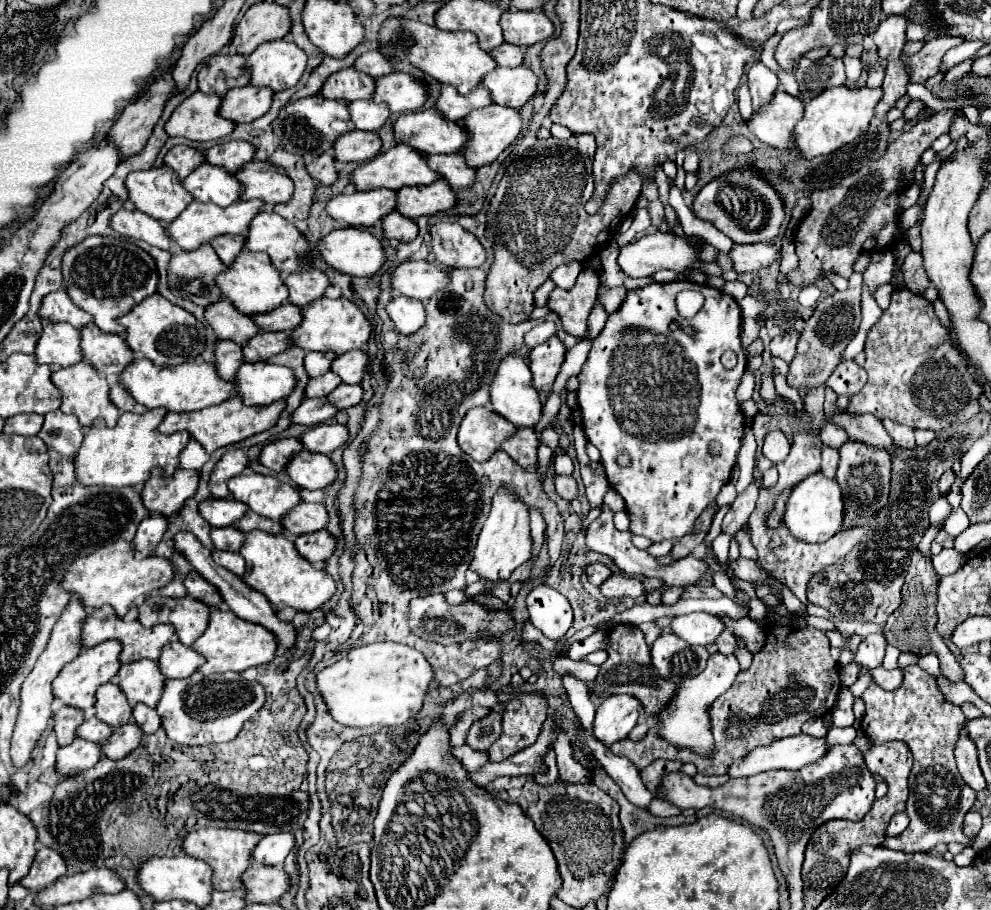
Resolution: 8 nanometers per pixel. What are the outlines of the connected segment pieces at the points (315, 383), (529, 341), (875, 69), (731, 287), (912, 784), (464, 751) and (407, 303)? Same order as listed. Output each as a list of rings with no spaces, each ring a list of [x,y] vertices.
[[[326,372],[324,376],[310,378],[306,388],[304,388],[304,398],[322,398],[322,396],[328,396],[338,384],[340,384],[340,378],[334,372]]]
[[[540,322],[538,326],[534,326],[530,332],[524,334],[524,344],[528,348],[534,348],[538,344],[542,344],[544,340],[548,340],[550,336],[554,336],[554,322]]]
[[[880,64],[872,66],[872,70],[866,76],[866,86],[868,88],[880,88],[882,80],[884,80],[884,68],[880,68]]]
[[[728,281],[725,283],[722,291],[730,295],[734,300],[740,301],[748,293],[747,286],[741,281]]]
[[[918,664],[906,666],[902,672],[904,672],[904,680],[900,688],[886,692],[872,682],[870,688],[864,692],[866,714],[862,718],[862,726],[868,740],[872,744],[902,740],[904,744],[908,744],[914,758],[912,776],[908,778],[910,796],[906,800],[910,826],[902,834],[894,838],[886,838],[882,846],[892,850],[902,850],[902,852],[930,852],[936,844],[942,842],[944,844],[964,842],[970,846],[972,838],[962,834],[962,816],[960,816],[962,812],[958,810],[954,812],[946,800],[972,792],[972,788],[964,784],[954,760],[954,746],[966,718],[958,706],[944,700],[944,694],[938,690],[936,678],[924,672]]]
[[[458,746],[458,748],[450,748],[452,756],[460,760],[460,764],[468,770],[468,772],[474,772],[474,770],[480,770],[484,762],[488,762],[488,754],[486,752],[478,752],[478,750],[472,750],[468,746]]]
[[[394,296],[386,306],[388,316],[392,318],[396,330],[400,334],[412,334],[424,326],[424,306],[420,300],[412,300],[406,296]]]

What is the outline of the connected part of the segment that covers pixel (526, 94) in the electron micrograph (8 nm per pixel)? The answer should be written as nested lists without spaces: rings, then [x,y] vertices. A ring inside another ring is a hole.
[[[524,66],[516,68],[494,68],[480,82],[490,92],[494,104],[520,108],[536,94],[536,76]]]

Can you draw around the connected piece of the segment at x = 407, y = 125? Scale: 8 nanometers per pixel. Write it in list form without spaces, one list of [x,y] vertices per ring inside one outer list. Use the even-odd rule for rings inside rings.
[[[438,110],[406,112],[394,122],[394,138],[420,154],[452,154],[466,142],[466,132],[456,122],[440,116]]]

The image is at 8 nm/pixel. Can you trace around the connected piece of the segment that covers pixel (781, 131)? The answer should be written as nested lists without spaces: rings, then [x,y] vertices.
[[[776,90],[776,96],[772,96],[768,106],[752,112],[750,120],[746,120],[746,126],[760,142],[788,150],[792,148],[792,130],[802,114],[804,104],[800,98],[790,96],[784,90]]]

